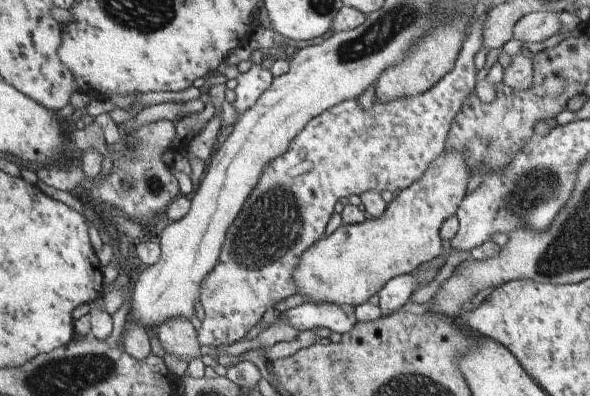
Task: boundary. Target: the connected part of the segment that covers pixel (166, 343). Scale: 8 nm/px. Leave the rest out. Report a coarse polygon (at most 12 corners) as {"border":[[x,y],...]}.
{"border":[[170,318],[158,327],[165,352],[190,362],[200,357],[194,326]]}

